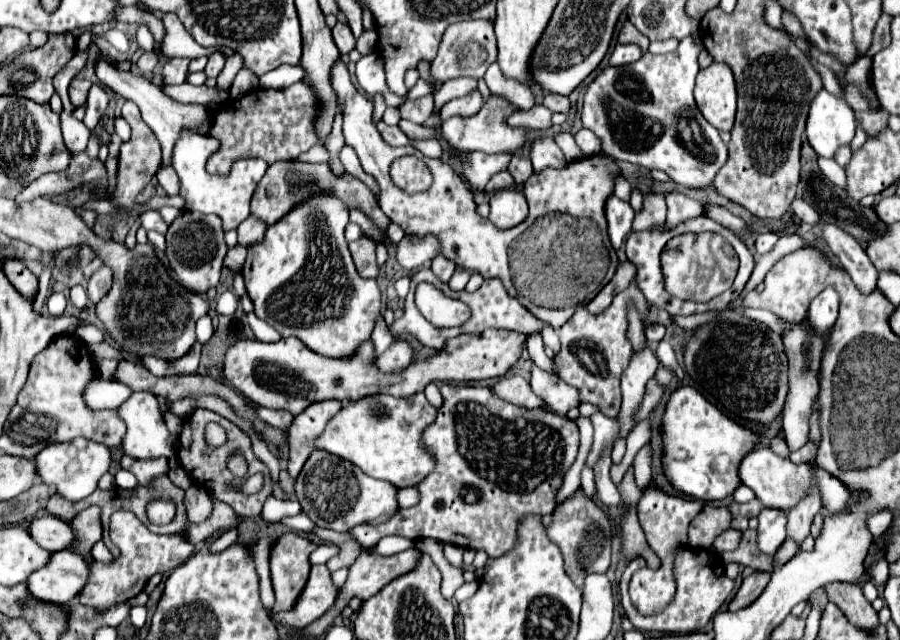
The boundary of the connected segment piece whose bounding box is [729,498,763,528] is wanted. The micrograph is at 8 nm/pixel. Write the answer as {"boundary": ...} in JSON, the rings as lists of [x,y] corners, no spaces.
{"boundary":[[[755,498],[747,504],[737,504],[737,502],[731,502],[729,504],[729,510],[733,514],[733,528],[737,528],[737,520],[749,520],[749,518],[755,518],[759,516],[759,512],[763,510],[763,504]]]}

